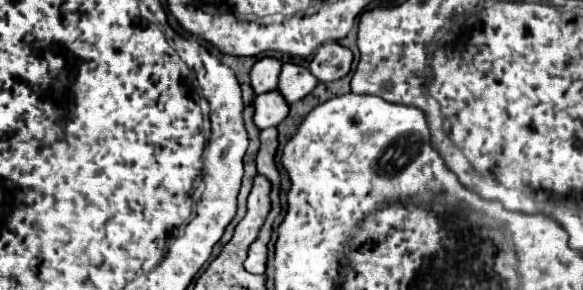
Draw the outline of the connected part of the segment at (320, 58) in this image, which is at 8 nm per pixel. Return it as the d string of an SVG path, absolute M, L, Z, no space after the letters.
M338 42L320 46L314 54L308 70L318 78L318 82L334 82L344 78L352 66L352 52Z

